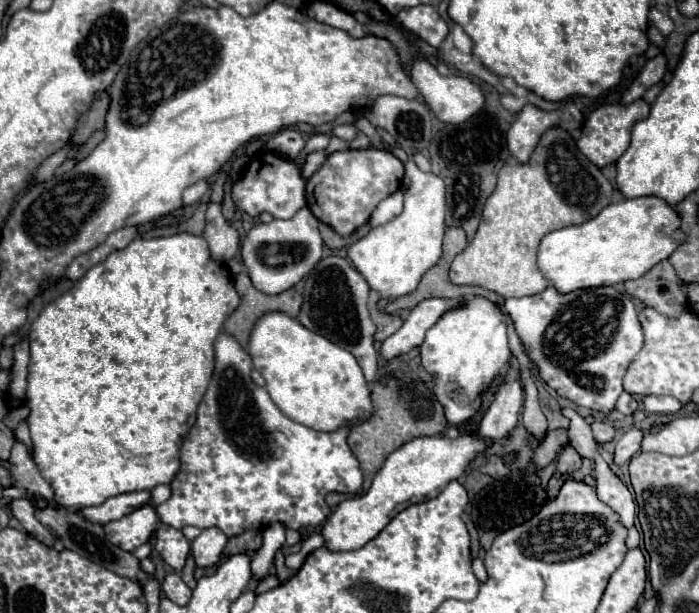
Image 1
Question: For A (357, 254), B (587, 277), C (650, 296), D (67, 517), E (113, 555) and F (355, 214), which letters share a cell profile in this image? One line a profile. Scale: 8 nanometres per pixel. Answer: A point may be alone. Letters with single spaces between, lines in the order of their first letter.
A
B
C
D E
F

